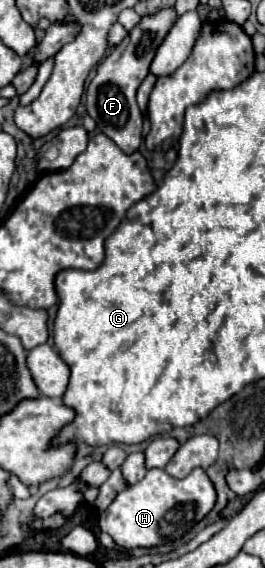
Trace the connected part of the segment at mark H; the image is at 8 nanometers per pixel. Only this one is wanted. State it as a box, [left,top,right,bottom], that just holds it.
[98,469,216,549]

